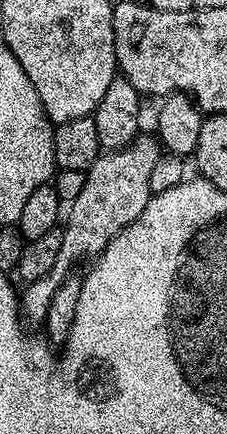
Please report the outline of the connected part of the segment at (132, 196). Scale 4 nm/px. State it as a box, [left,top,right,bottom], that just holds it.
[21,133,161,324]

